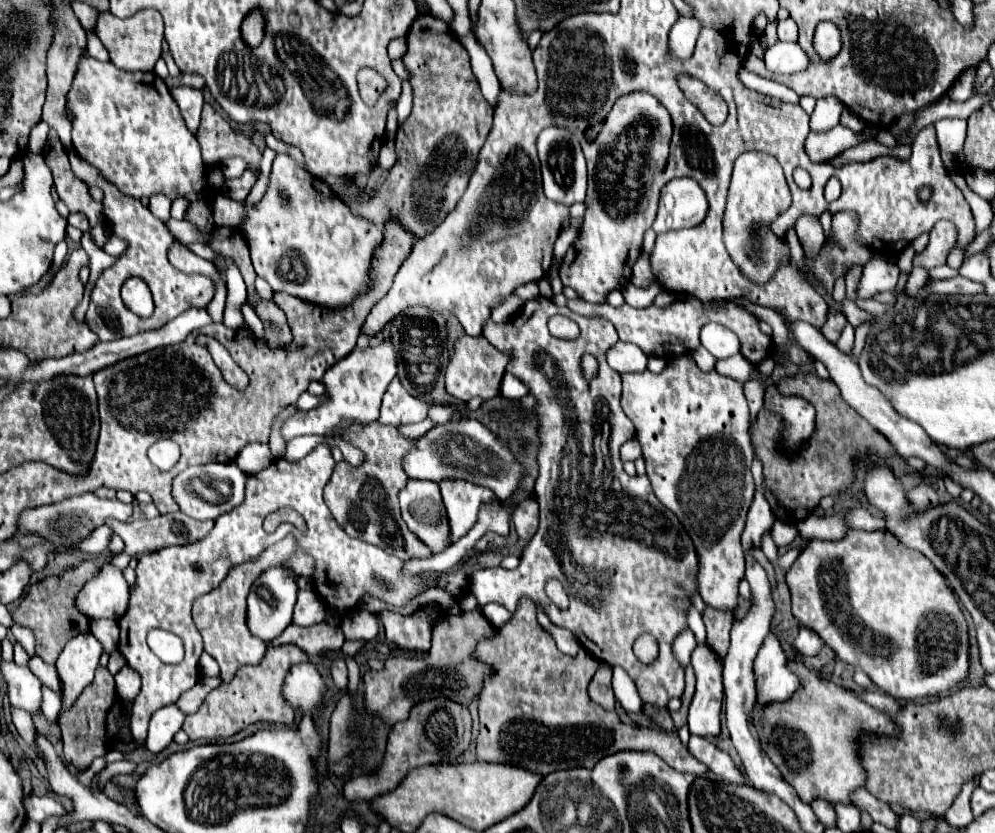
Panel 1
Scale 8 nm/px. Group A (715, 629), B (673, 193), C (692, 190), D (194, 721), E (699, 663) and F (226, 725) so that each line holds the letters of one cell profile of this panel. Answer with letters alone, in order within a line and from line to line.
A
B C
D F
E

